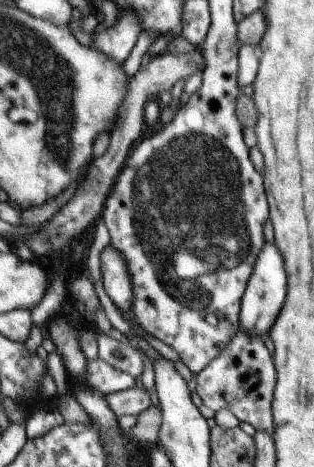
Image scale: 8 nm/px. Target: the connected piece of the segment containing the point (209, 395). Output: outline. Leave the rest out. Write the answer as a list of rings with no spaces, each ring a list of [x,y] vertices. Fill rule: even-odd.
[[[239,328],[227,348],[196,375],[195,382],[195,392],[202,405],[213,412],[228,409],[240,422],[248,422],[256,431],[272,436],[271,406],[275,368],[273,358],[262,343],[262,337],[251,337]]]

